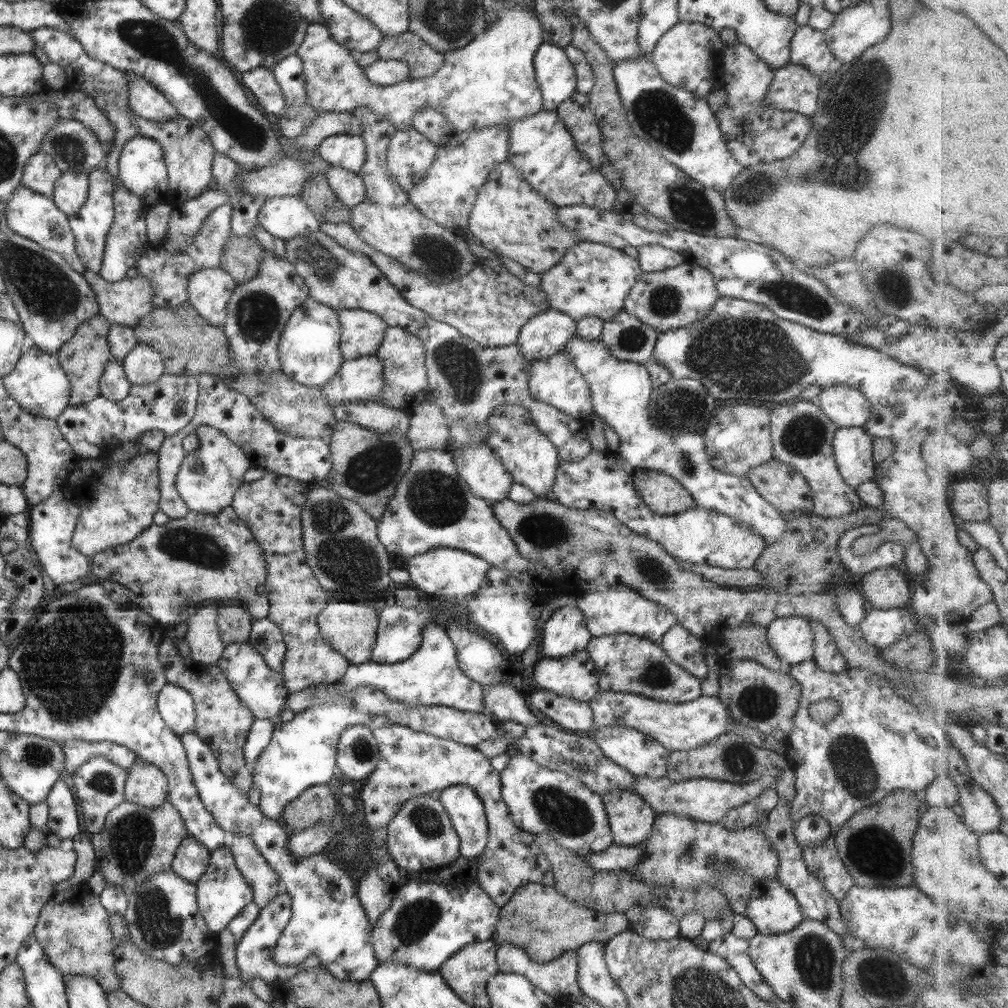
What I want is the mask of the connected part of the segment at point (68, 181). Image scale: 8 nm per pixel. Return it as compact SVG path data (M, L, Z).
M63 172L56 181L51 198L58 210L68 217L78 212L89 195L89 175L86 172Z

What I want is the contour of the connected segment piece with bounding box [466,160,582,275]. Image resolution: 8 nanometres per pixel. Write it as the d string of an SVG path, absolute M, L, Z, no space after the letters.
M507 160L495 164L477 192L469 212L468 228L484 248L510 257L529 271L544 274L564 253L580 241L577 234L559 223L556 206L536 192Z

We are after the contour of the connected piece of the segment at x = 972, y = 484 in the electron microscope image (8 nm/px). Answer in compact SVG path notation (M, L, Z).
M960 477L956 484L953 484L955 499L952 501L952 508L955 508L956 516L962 521L990 521L991 492L984 484L976 481L966 481Z

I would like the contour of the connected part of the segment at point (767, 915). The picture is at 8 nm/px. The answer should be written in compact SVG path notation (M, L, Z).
M777 877L756 883L746 917L760 934L784 934L804 920L796 897L777 881Z

